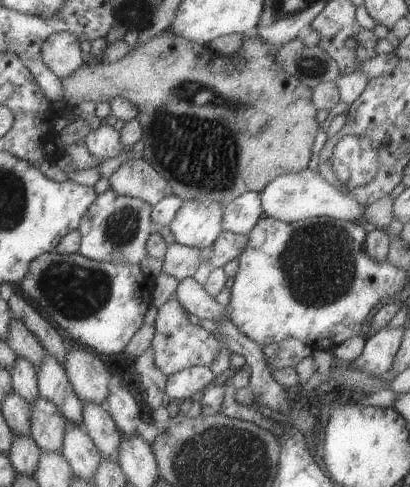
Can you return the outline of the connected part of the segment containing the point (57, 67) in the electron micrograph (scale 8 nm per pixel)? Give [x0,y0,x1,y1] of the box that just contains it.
[41,32,83,80]

